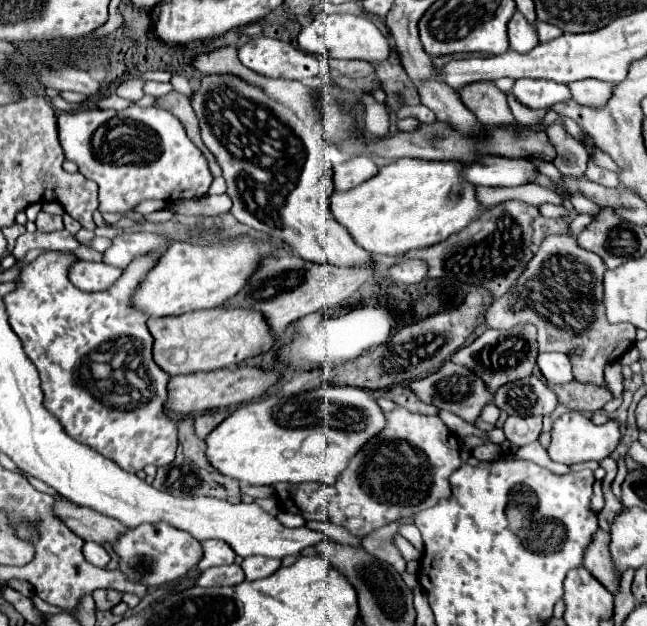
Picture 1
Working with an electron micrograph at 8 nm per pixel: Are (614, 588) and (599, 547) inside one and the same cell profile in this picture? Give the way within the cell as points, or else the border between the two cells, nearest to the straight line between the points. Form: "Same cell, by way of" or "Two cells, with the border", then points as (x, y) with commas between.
Same cell, by way of (597, 559)

